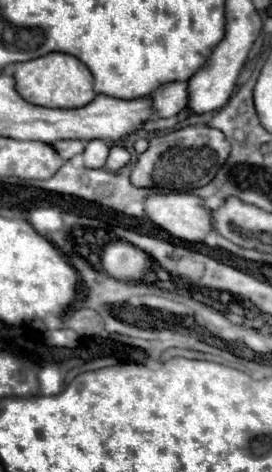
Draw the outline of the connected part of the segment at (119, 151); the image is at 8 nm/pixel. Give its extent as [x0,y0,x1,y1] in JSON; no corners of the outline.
[107,146,131,172]

